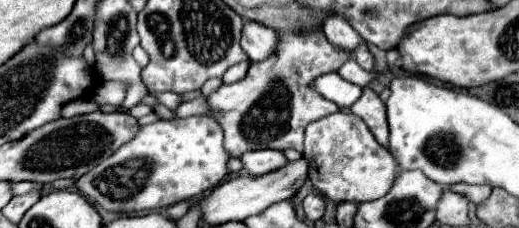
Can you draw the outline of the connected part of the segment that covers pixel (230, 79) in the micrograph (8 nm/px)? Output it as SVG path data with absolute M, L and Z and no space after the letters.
M244 61L230 67L223 75L223 83L231 84L245 77L249 68L249 61Z

